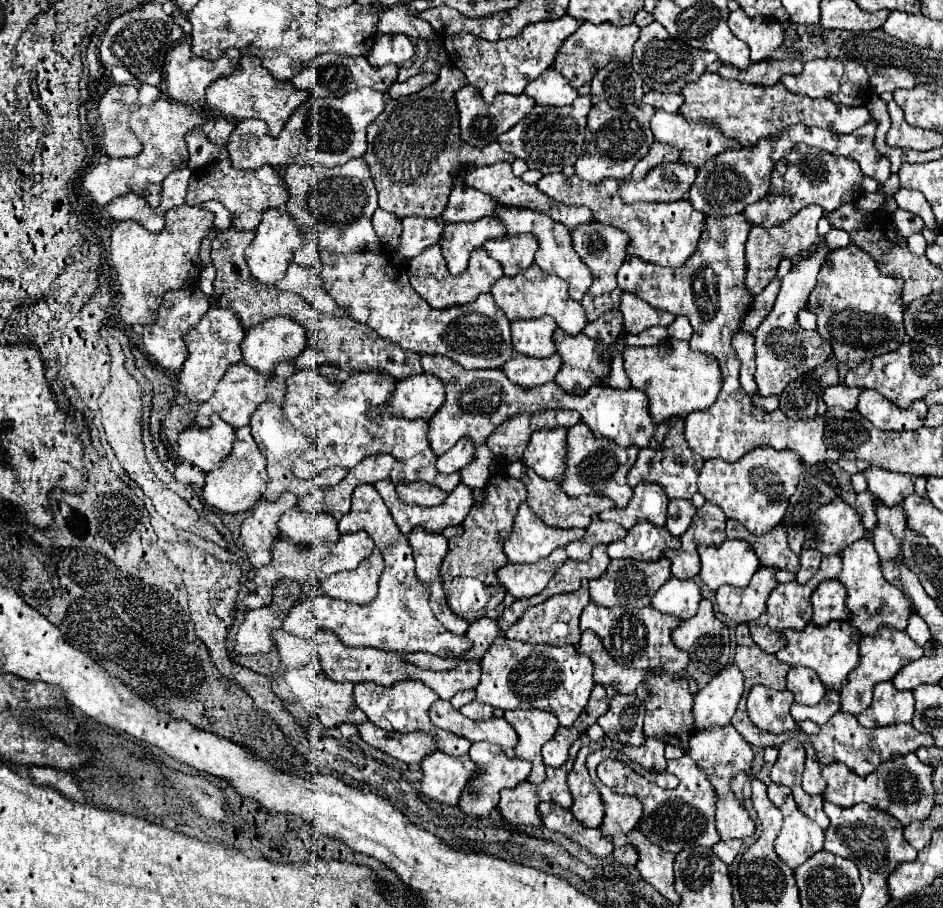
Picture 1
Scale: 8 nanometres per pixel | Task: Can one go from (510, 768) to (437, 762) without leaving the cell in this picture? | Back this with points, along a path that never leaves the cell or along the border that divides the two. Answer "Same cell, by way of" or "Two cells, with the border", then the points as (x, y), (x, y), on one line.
Two cells, with the border (458, 806), (468, 783), (482, 773), (479, 764), (472, 761), (468, 754)

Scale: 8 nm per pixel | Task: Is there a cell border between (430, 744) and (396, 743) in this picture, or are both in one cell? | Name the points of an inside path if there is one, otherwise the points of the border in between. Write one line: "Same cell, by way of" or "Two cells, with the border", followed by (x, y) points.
Same cell, by way of (413, 756), (398, 751)

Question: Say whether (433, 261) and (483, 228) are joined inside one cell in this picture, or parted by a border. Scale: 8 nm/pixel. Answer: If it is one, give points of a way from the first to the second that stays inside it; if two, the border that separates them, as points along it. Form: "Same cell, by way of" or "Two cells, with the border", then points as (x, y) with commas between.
Two cells, with the border (439, 244), (441, 245), (448, 271), (452, 275), (463, 273), (468, 268), (471, 254), (476, 249), (483, 247)

